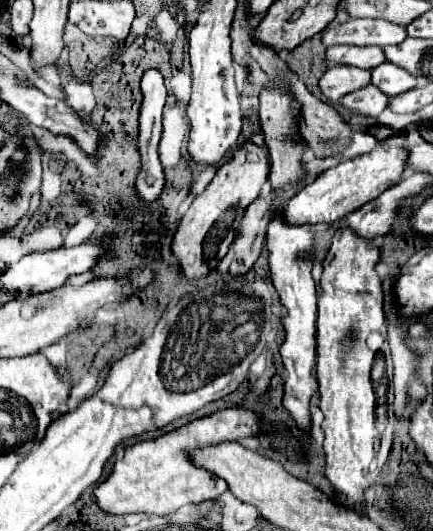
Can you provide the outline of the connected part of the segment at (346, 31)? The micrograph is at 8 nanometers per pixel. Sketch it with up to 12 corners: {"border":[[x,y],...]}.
{"border":[[354,18],[324,30],[326,46],[390,46],[406,38],[406,26]]}

